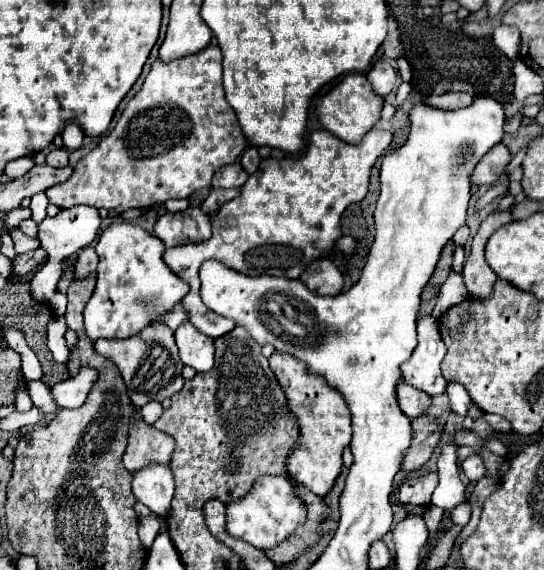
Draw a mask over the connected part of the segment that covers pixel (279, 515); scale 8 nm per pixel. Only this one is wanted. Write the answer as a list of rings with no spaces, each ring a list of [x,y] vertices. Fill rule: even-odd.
[[[263,475],[259,477],[251,491],[239,499],[225,503],[225,531],[227,535],[241,539],[257,549],[273,549],[287,541],[295,529],[303,527],[307,521],[307,507],[303,499],[295,493],[295,485],[283,475]]]

